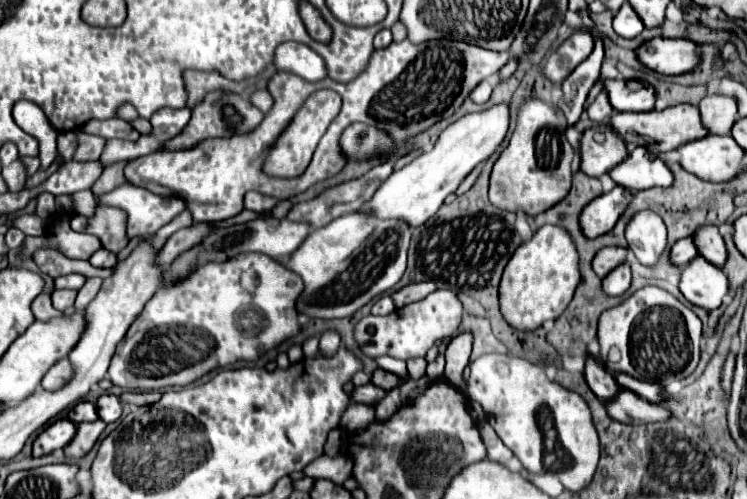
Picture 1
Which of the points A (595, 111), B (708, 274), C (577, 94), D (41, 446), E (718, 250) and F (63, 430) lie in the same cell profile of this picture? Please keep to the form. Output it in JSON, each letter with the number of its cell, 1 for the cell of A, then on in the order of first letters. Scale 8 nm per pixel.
{"A":1,"B":2,"C":3,"D":4,"E":5,"F":4}

